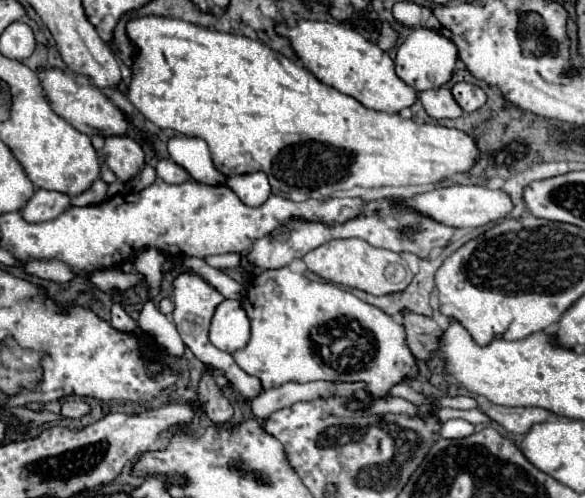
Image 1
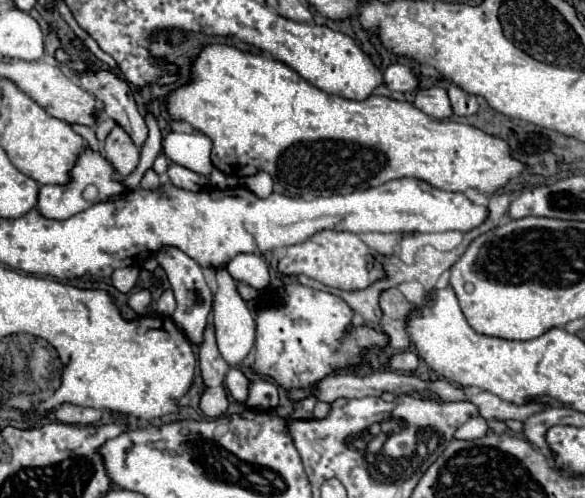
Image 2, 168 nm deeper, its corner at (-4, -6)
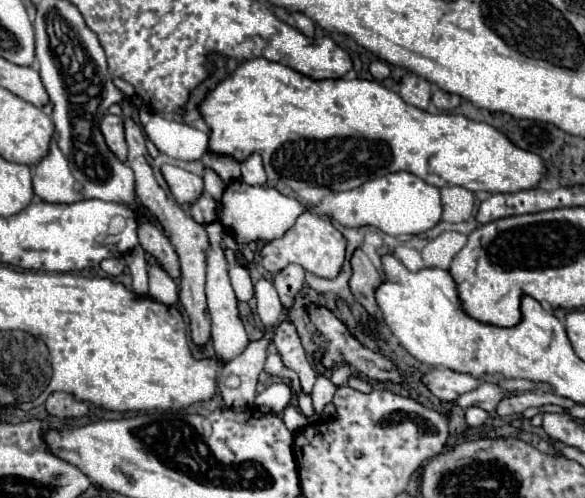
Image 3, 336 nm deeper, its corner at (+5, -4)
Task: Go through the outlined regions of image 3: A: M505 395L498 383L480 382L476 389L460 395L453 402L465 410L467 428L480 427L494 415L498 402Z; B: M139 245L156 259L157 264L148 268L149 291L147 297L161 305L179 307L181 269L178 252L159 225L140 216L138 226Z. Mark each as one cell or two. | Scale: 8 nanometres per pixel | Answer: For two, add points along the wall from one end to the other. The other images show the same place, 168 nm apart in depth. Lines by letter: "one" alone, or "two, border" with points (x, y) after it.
A: two, border (464, 409), (468, 406), (477, 406), (483, 408), (491, 415)
B: two, border (156, 264), (166, 272), (176, 280)

